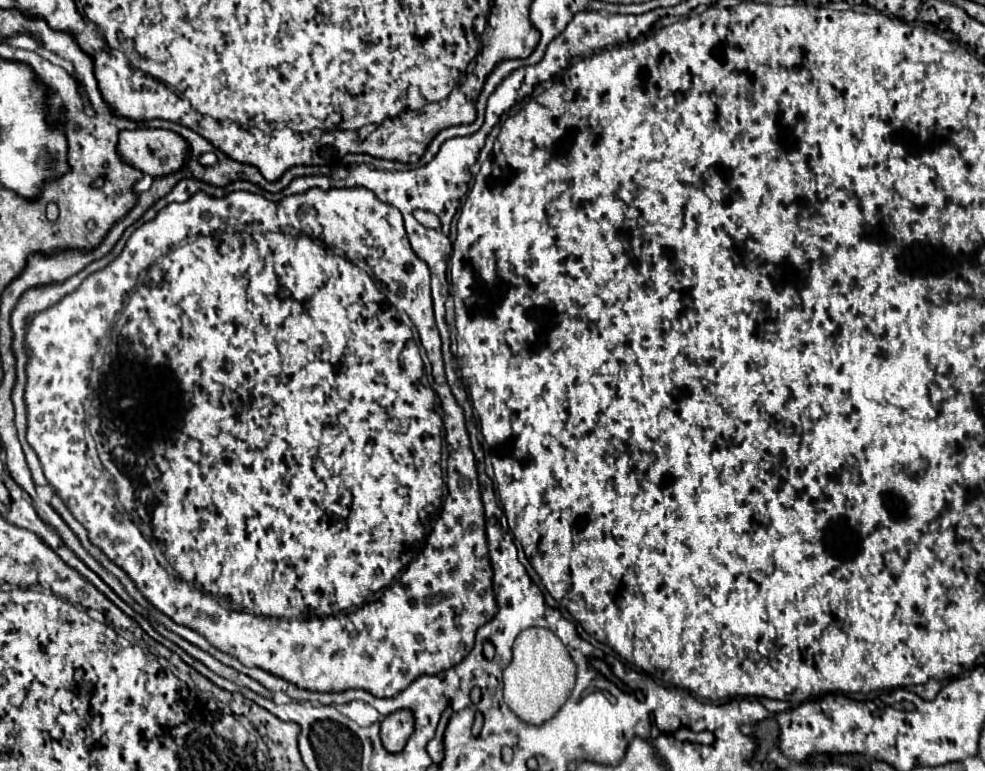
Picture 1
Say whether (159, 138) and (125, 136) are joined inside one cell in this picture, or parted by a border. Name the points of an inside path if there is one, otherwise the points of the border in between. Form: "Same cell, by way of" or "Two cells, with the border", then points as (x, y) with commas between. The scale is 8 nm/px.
Same cell, by way of (142, 135)

